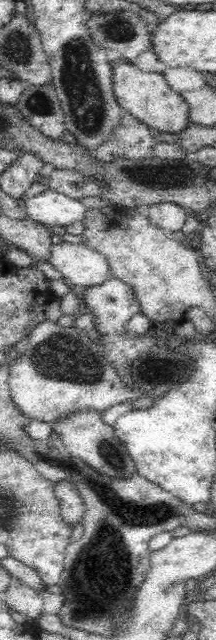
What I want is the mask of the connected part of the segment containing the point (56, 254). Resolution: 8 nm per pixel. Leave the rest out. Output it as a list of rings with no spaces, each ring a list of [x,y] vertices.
[[[61,241],[52,245],[47,262],[61,272],[74,291],[85,287],[101,286],[109,278],[107,260],[99,252],[83,246]]]

